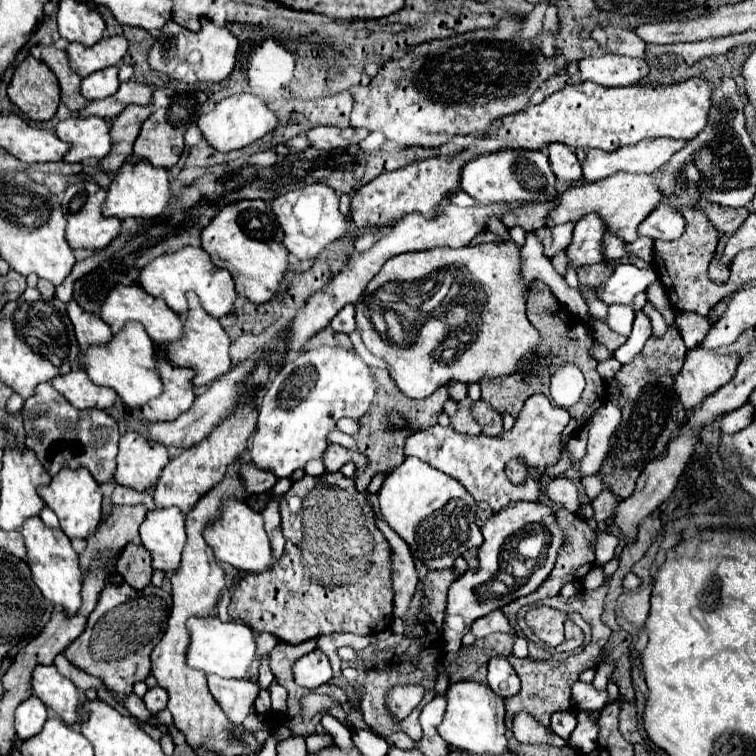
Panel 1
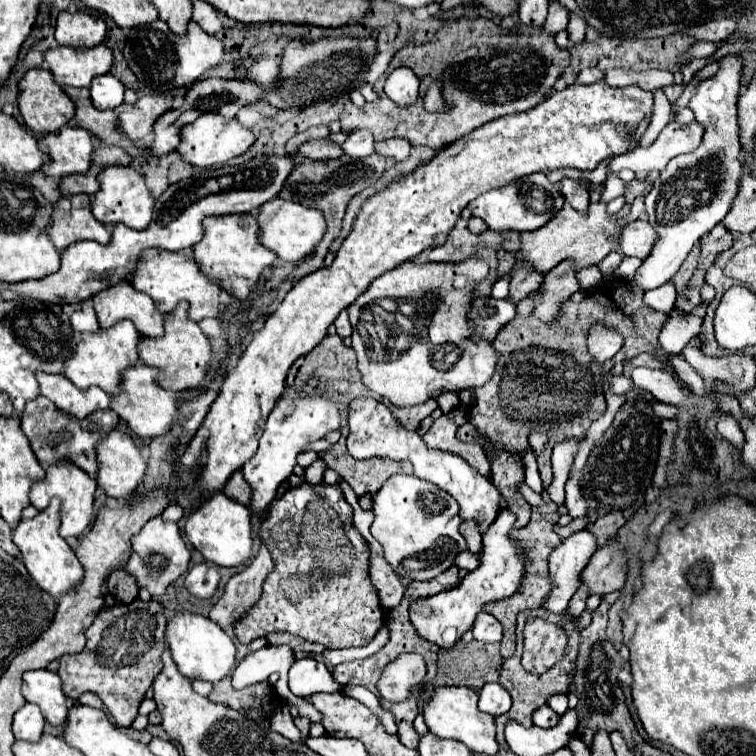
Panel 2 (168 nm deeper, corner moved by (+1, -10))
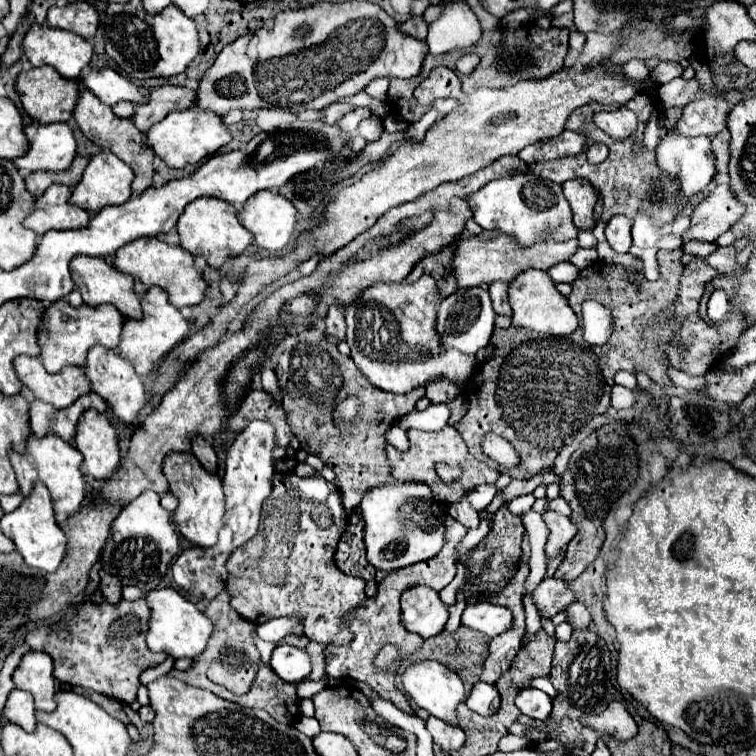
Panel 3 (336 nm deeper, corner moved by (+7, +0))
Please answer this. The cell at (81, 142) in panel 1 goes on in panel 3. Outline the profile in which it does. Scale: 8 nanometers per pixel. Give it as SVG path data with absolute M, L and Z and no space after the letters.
M67 122L57 124L29 124L25 126L25 136L31 144L29 152L15 160L17 168L25 170L65 170L75 158L77 142L73 130Z

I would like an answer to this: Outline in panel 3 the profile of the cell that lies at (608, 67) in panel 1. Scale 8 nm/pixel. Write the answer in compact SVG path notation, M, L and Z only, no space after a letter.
M659 62L653 70L651 70L651 80L655 80L657 84L665 84L671 82L673 78L683 74L683 66L677 62Z

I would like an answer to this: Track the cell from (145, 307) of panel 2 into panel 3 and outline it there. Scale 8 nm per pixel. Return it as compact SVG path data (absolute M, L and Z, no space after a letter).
M77 256L73 264L69 264L73 282L77 284L77 290L83 296L83 302L89 306L101 306L101 304L113 304L125 318L141 320L143 318L143 308L141 308L141 298L133 290L133 278L115 270L107 260L93 258L93 256Z

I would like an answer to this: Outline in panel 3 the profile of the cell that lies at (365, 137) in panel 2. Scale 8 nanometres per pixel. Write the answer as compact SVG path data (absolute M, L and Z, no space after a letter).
M371 116L367 120L363 120L357 128L359 136L363 136L367 142L377 140L377 136L381 136L381 120L377 116Z

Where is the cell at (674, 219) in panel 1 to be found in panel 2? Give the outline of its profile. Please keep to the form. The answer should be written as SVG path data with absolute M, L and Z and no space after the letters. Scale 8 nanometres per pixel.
M635 220L623 226L623 234L619 236L619 248L625 256L635 256L643 260L645 254L651 252L655 238L657 236L647 220Z

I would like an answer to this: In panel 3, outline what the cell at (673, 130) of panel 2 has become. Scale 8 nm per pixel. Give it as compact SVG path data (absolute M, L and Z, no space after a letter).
M733 90L725 94L725 100L697 100L683 108L681 120L675 124L673 132L679 136L701 136L701 134L719 134L725 128L729 110L737 100L743 100L747 90Z

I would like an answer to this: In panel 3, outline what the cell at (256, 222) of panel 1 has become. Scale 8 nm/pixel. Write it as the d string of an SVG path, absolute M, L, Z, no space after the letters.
M197 198L187 204L177 222L177 230L181 248L191 252L193 256L203 256L213 268L221 268L229 258L239 256L249 244L253 244L253 234L239 222L235 206L225 204L217 198Z

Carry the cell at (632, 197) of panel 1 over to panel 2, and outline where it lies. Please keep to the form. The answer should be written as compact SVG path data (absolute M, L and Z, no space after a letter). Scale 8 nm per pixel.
M595 202L589 204L587 214L579 214L571 206L563 206L559 214L547 222L543 228L535 232L523 232L521 234L521 248L517 252L507 252L507 250L497 250L497 280L503 276L509 276L511 270L515 268L515 262L525 262L537 272L549 272L555 268L559 262L569 260L575 262L575 266L587 268L593 264L599 264L611 250L617 248L619 244L619 232L621 226L615 224L615 218L609 216L607 204Z

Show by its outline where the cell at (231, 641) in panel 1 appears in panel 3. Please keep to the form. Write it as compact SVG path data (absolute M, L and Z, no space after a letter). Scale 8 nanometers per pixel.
M157 588L147 592L147 604L151 608L149 636L147 646L151 652L165 652L171 658L189 658L195 660L207 646L207 640L213 632L213 622L185 596L173 588Z

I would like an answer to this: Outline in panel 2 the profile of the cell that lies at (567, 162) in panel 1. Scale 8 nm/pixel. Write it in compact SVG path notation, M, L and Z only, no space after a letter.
M565 178L565 180L561 180L561 192L565 196L565 202L571 208L581 210L581 214L583 214L583 210L587 210L587 206L589 206L589 192L585 190L585 186L581 186L575 180Z

